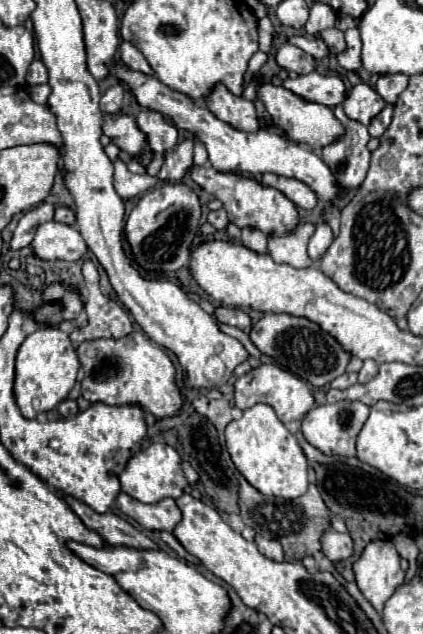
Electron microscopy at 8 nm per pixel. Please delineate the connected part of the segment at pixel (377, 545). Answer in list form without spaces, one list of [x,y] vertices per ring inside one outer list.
[[[389,539],[369,541],[361,557],[353,563],[353,573],[357,587],[377,613],[383,611],[393,589],[405,579],[405,573],[399,567],[399,553]]]

